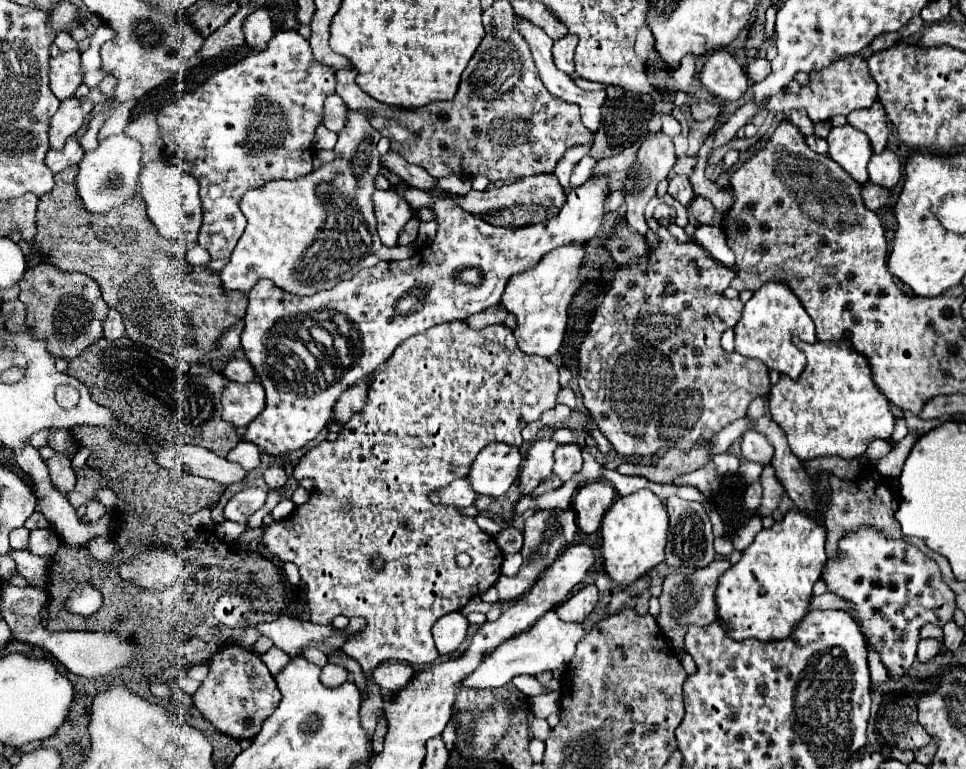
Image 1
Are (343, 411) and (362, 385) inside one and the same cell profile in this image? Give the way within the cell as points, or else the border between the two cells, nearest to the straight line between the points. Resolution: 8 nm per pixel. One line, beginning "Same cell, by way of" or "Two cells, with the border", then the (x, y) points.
Same cell, by way of (351, 397)

